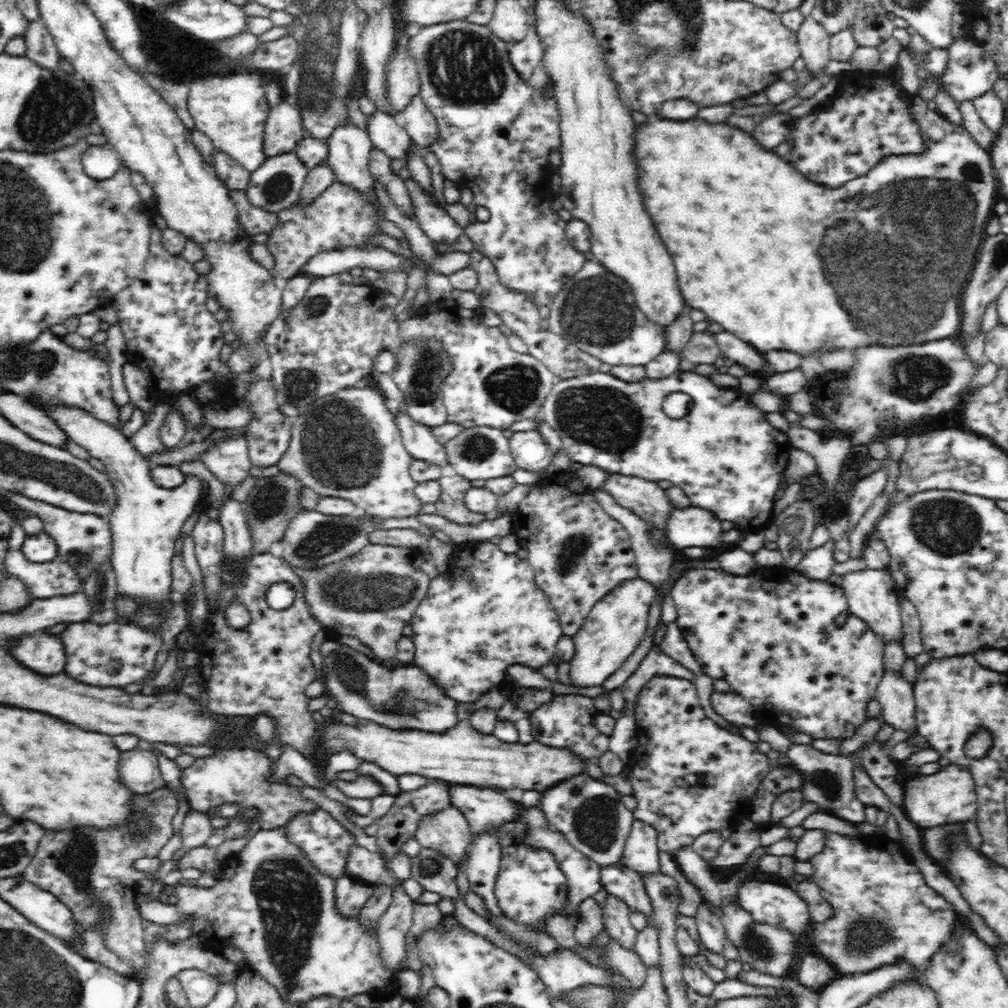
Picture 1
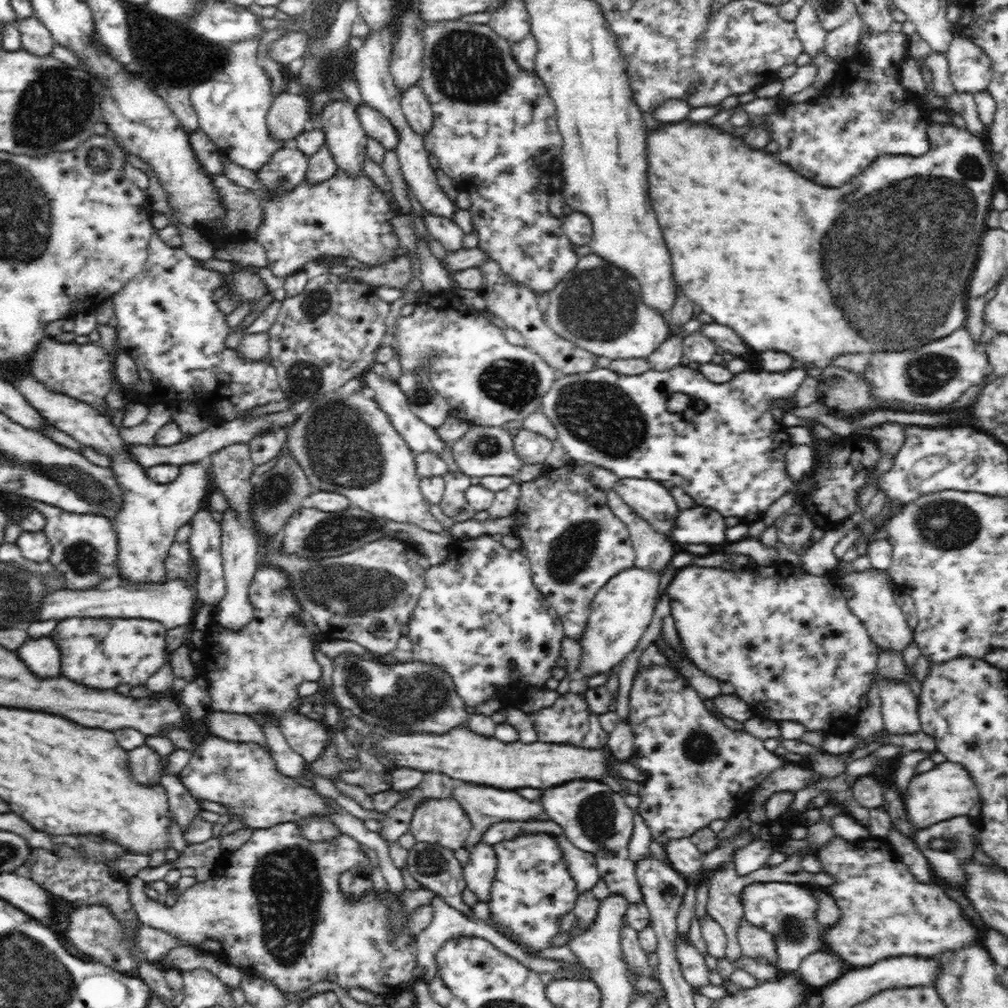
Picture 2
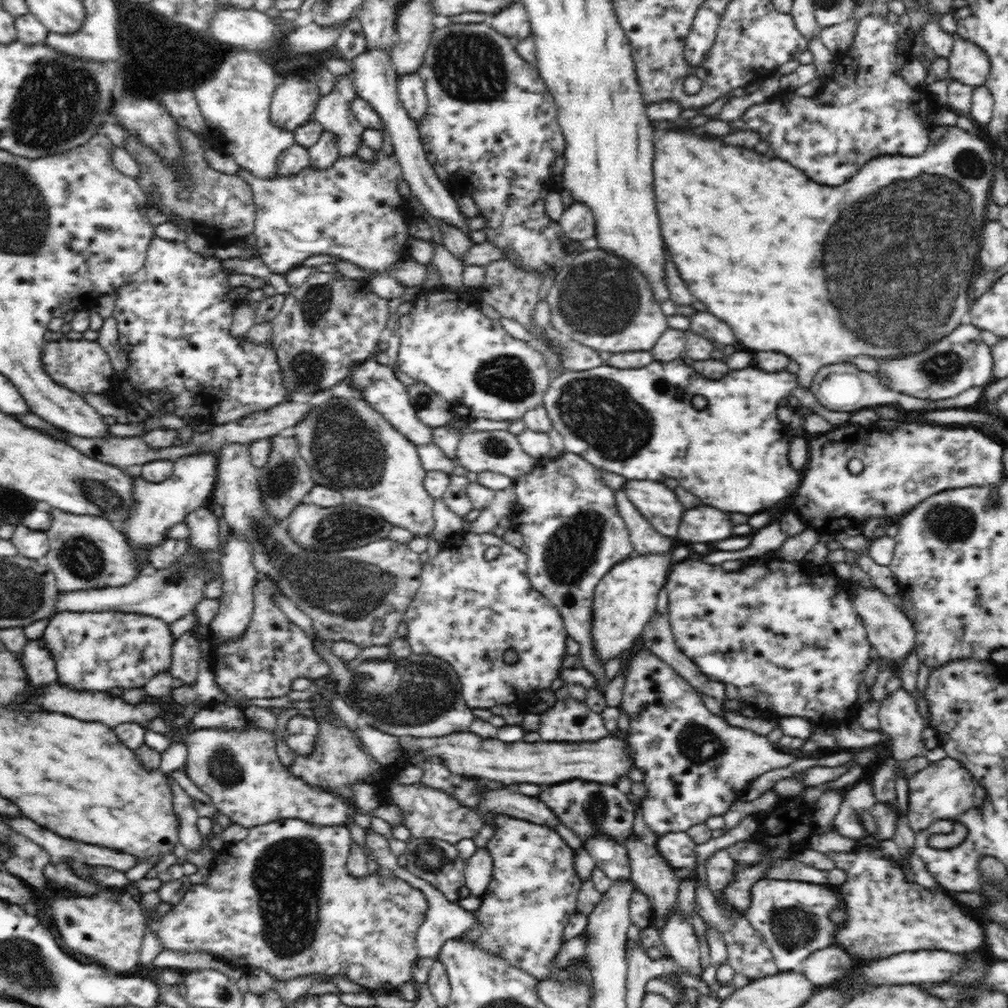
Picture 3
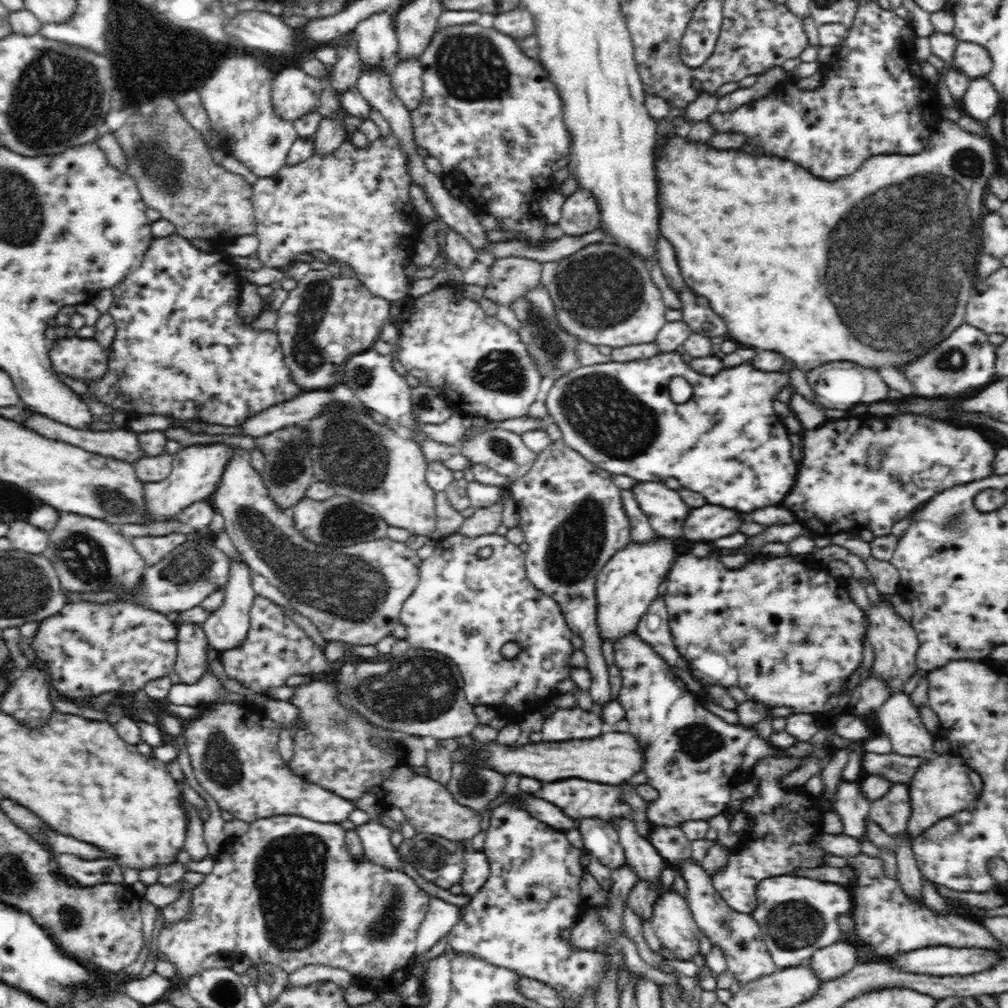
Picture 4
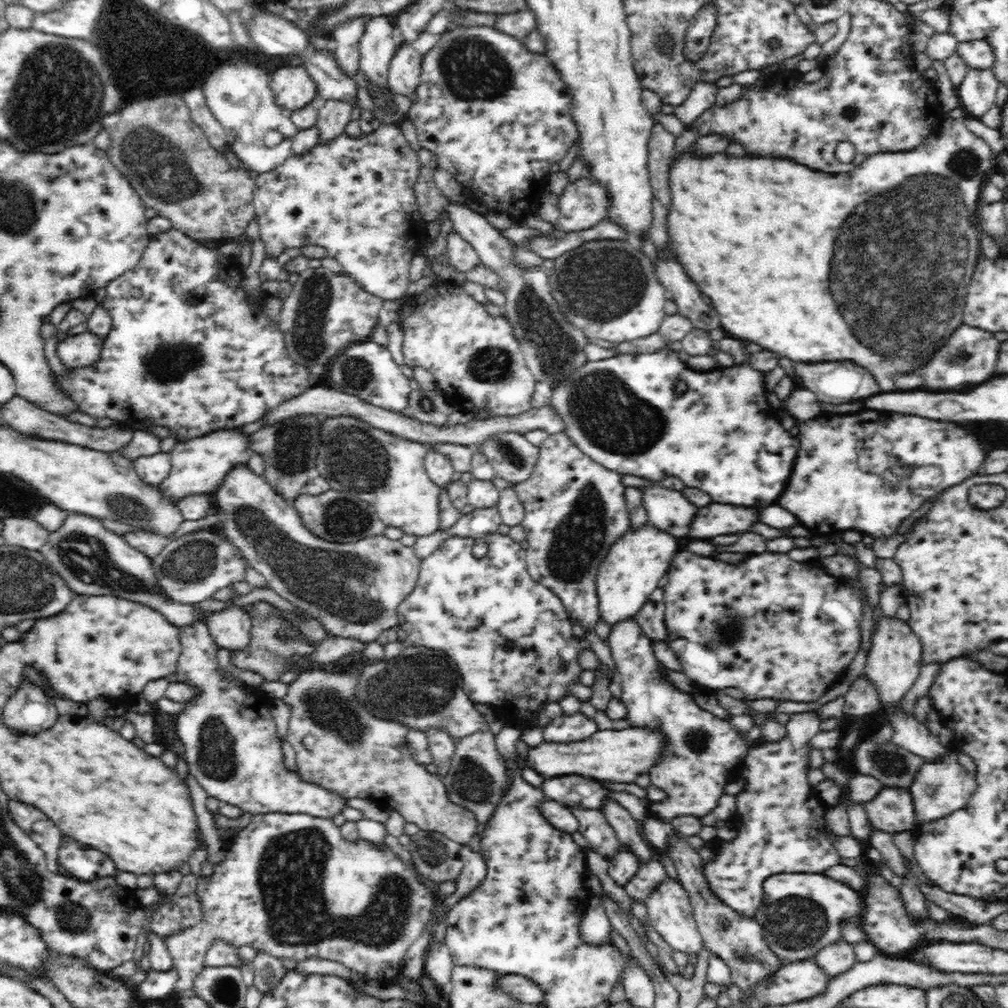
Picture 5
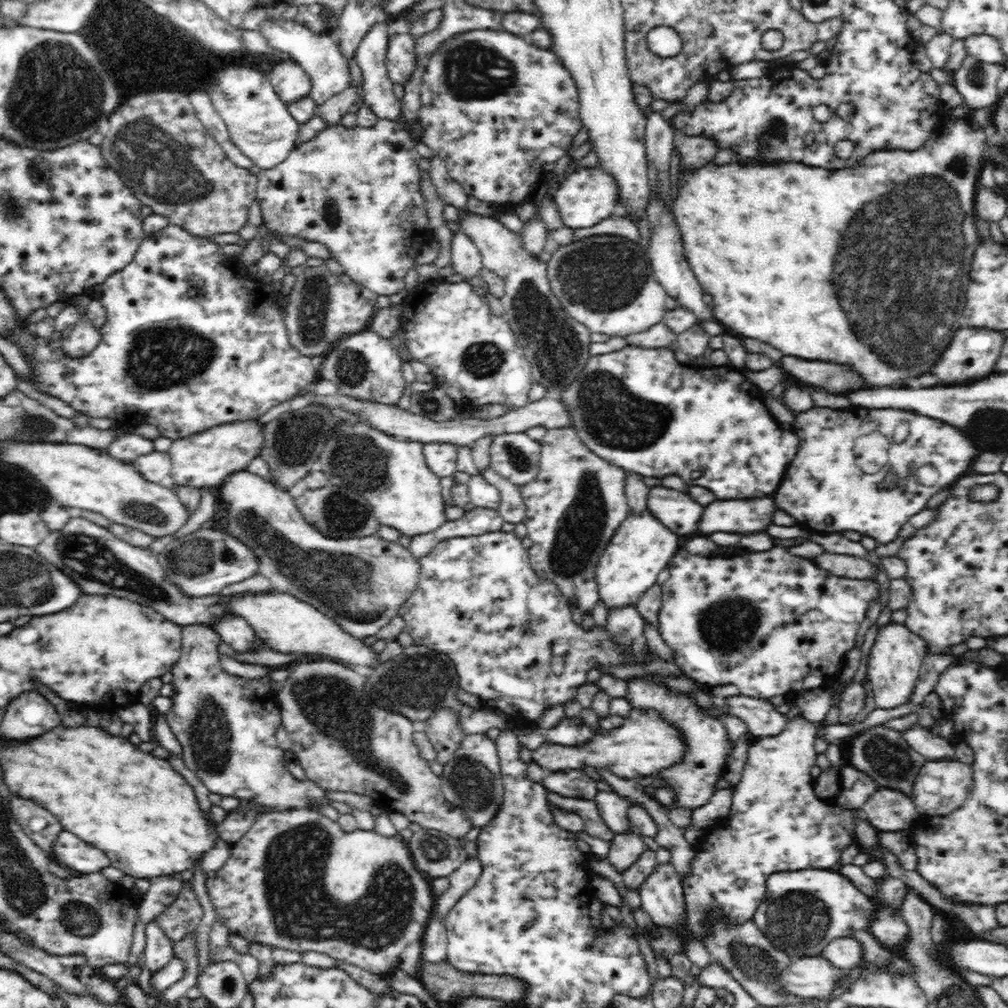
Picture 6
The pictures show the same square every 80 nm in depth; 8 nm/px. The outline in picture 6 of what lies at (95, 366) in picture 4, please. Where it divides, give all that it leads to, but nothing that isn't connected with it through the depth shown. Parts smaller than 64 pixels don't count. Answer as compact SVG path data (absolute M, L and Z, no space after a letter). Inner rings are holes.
M78 308L78 310L82 313L82 320L74 324L75 327L66 340L60 342L62 343L64 354L72 357L72 359L88 355L101 341L101 331L85 320L86 314L84 309Z

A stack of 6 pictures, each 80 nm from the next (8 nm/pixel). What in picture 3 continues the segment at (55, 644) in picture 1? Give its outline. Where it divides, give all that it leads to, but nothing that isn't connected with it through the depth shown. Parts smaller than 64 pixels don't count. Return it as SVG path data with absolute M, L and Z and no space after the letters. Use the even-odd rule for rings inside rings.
M30 640L22 650L22 664L32 686L56 682L56 664L52 664L48 650L47 646L44 648L44 644L40 644L40 640Z

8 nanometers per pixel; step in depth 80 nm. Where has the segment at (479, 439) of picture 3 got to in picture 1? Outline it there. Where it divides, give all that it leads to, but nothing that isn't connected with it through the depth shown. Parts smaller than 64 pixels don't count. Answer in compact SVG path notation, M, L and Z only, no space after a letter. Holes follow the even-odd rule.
M472 427L463 429L456 438L445 442L447 462L454 467L457 475L463 476L469 482L476 480L491 480L508 476L517 469L512 458L509 432L490 427Z

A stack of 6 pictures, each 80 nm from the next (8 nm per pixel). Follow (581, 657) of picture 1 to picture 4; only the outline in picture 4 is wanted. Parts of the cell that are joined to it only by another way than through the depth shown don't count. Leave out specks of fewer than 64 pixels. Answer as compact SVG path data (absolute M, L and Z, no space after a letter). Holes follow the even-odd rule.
M667 537L652 540L650 544L639 545L632 541L626 548L620 549L597 574L596 613L602 644L608 640L614 646L622 637L636 633L642 616L658 596L658 586L666 580L678 555Z

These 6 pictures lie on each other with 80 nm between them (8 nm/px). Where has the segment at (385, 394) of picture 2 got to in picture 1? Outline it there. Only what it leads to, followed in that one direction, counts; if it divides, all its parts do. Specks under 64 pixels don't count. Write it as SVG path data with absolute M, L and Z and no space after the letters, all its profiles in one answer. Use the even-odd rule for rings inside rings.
M398 414L396 422L402 438L404 448L413 459L426 461L443 468L447 465L447 456L443 444L436 440L431 427L416 422L410 415Z

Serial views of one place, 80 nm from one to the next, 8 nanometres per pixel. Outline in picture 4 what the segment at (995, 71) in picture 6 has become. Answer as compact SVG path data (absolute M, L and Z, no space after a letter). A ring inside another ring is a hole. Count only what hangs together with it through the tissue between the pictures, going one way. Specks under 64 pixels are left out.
M986 77L980 80L971 80L963 96L961 110L970 117L981 122L987 122L998 109L998 95L996 89Z

